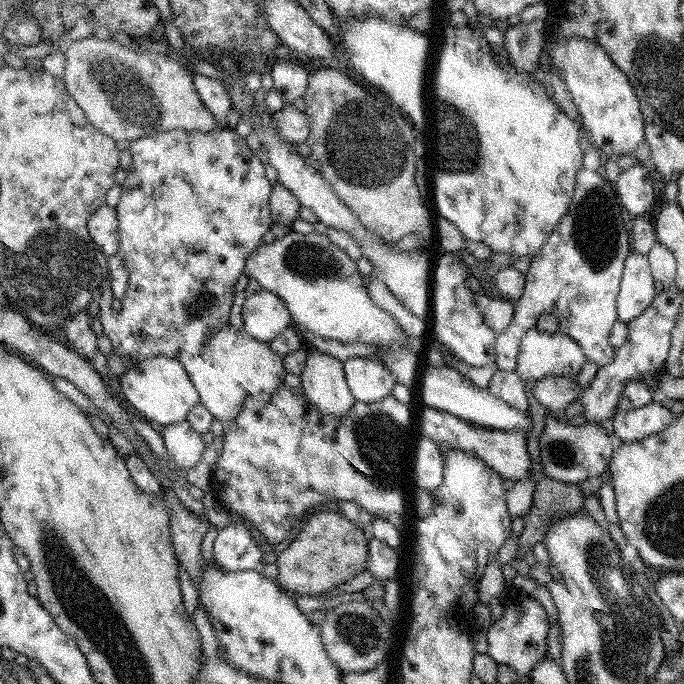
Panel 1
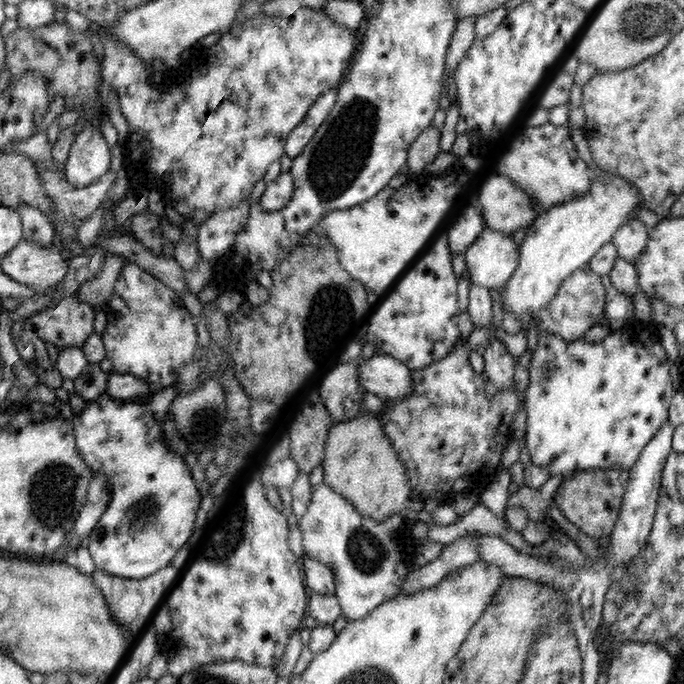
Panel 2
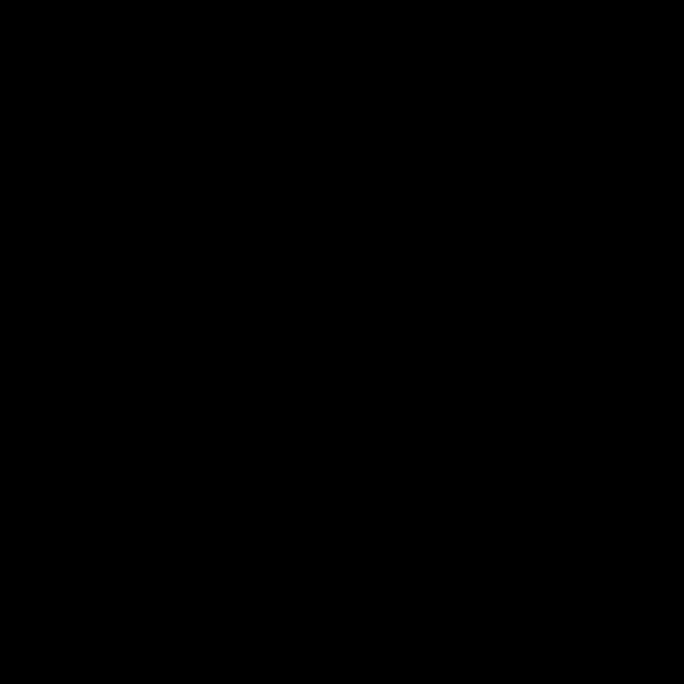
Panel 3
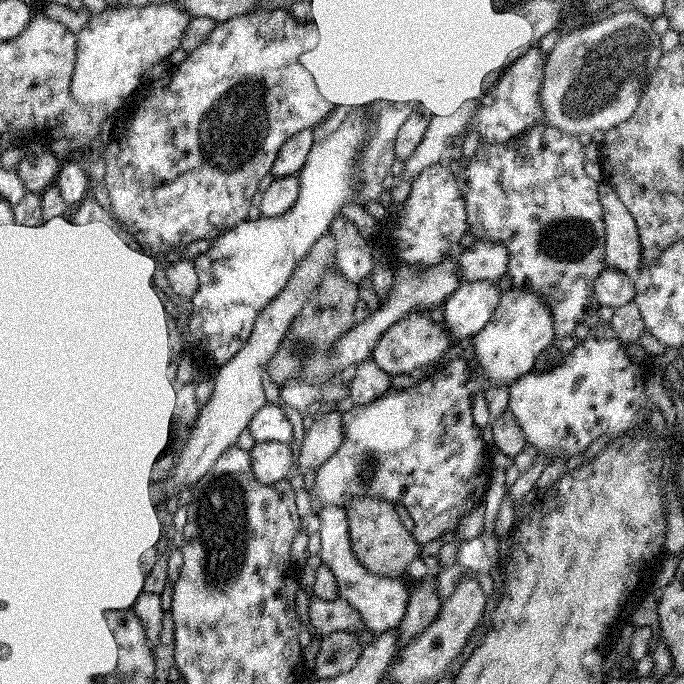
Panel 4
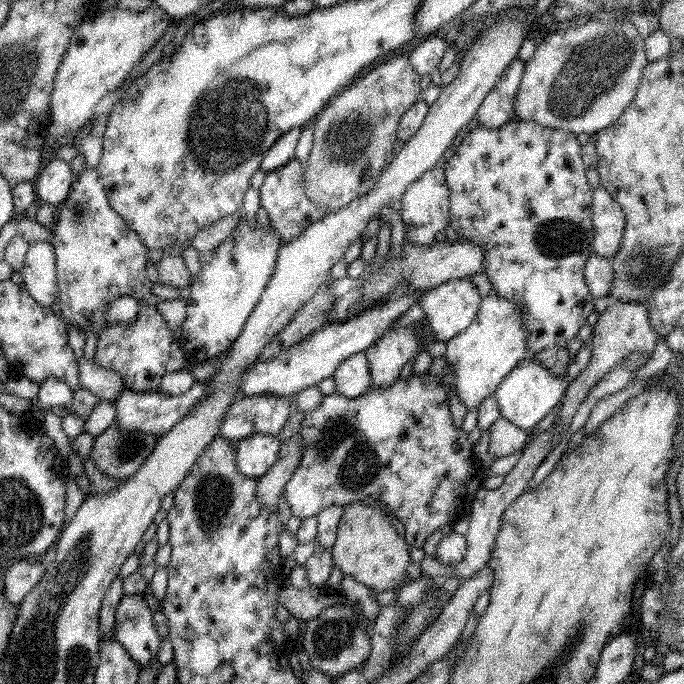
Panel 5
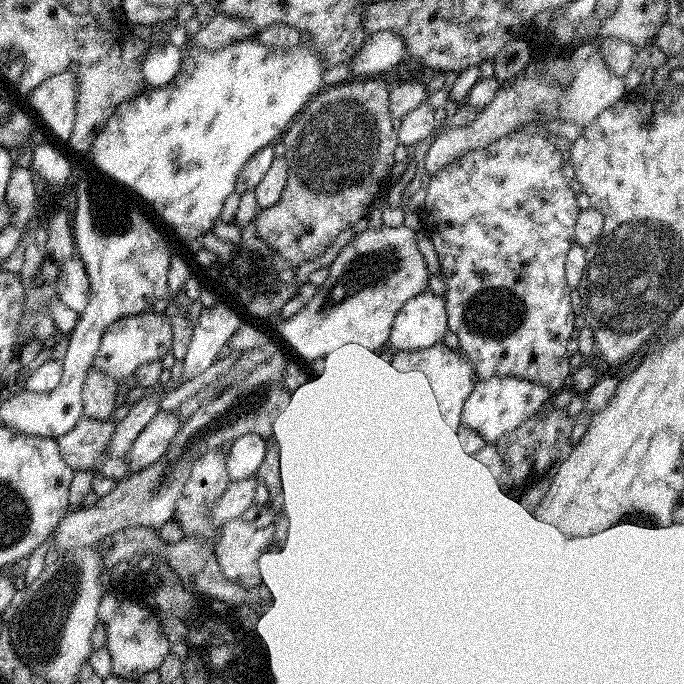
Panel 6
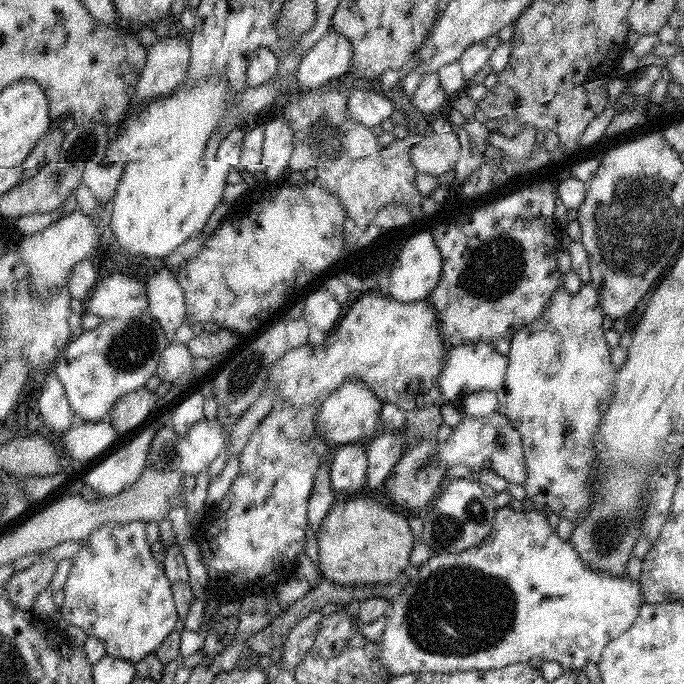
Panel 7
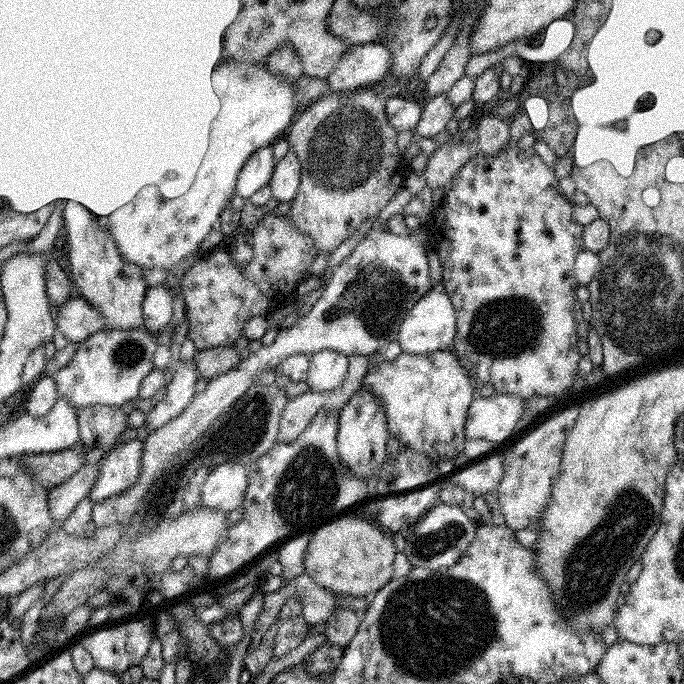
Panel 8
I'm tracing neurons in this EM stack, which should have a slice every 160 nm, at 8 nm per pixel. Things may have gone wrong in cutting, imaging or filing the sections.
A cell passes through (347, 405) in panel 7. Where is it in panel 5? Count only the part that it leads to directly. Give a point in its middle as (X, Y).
(390, 354)

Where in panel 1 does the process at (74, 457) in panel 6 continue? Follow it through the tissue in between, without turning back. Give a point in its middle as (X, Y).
(570, 453)

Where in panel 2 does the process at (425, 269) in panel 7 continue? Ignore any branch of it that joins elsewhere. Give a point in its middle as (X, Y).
(490, 261)

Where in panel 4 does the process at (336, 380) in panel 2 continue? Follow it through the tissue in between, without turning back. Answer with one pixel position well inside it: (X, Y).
(323, 441)

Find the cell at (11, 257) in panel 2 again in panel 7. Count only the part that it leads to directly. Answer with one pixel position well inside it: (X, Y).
(119, 297)

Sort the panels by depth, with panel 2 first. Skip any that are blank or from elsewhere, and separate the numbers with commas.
2, 4, 5, 1, 6, 8, 7

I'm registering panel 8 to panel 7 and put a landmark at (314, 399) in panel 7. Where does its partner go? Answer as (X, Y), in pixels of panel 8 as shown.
(313, 448)

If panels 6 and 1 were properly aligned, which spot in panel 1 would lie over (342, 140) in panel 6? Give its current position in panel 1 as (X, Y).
(362, 139)

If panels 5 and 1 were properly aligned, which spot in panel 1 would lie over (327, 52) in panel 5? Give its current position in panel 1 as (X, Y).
(390, 59)

